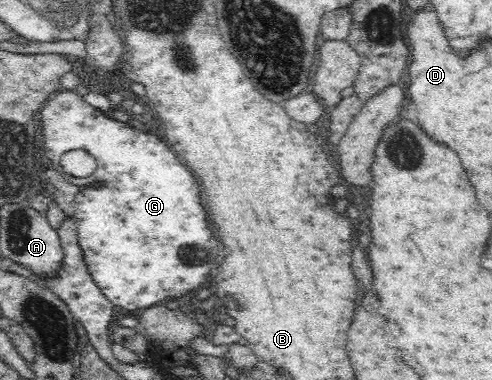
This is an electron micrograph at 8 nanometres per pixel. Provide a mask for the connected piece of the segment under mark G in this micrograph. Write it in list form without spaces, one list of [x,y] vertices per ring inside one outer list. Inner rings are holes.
[[[58,91],[53,96],[50,97],[50,101],[44,103],[46,107],[42,107],[40,111],[40,119],[42,119],[42,133],[44,133],[44,145],[46,145],[45,155],[48,155],[48,159],[54,164],[56,171],[64,174],[66,181],[70,182],[72,185],[78,188],[78,193],[73,196],[71,214],[74,224],[76,224],[77,236],[79,239],[79,246],[82,248],[86,265],[88,266],[91,277],[94,279],[96,286],[98,286],[102,293],[118,307],[124,307],[128,310],[144,309],[147,307],[156,306],[159,301],[164,301],[164,299],[169,299],[171,297],[180,297],[200,287],[203,283],[209,280],[211,274],[210,267],[208,265],[190,265],[190,263],[184,263],[180,259],[180,247],[184,245],[190,245],[190,243],[204,243],[206,237],[210,235],[210,229],[208,229],[208,221],[206,221],[206,211],[202,209],[202,203],[200,203],[200,191],[198,191],[198,183],[194,181],[192,173],[178,161],[178,157],[154,135],[150,133],[144,133],[144,131],[137,131],[135,128],[130,126],[126,120],[114,120],[108,119],[104,116],[103,112],[97,107],[94,107],[88,102],[80,98],[79,92],[72,91]],[[72,149],[83,149],[96,161],[100,161],[98,169],[94,169],[94,173],[90,177],[74,177],[73,175],[68,175],[62,171],[61,167],[58,165],[60,163],[60,155],[64,151],[70,151]]]

